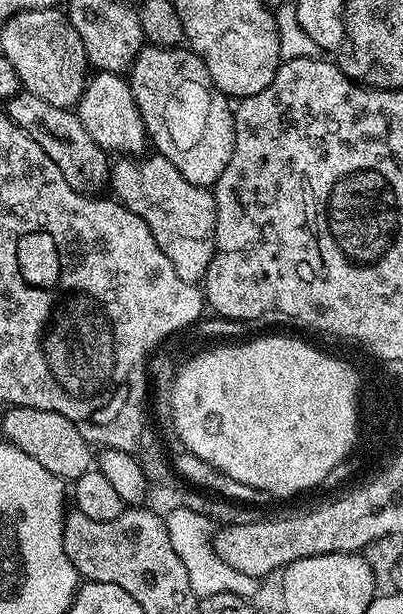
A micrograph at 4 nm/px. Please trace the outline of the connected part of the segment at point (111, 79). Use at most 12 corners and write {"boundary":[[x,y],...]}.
{"boundary":[[102,70],[75,113],[91,140],[117,156],[146,153],[128,77]]}

